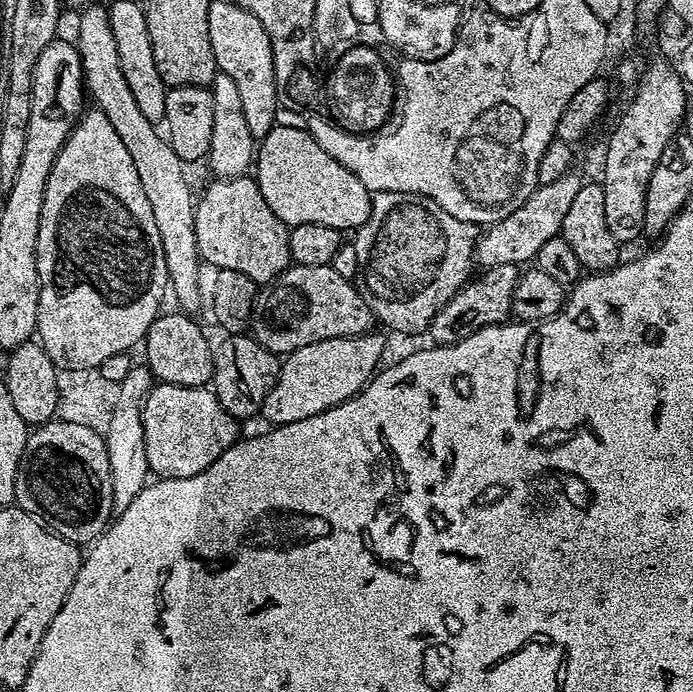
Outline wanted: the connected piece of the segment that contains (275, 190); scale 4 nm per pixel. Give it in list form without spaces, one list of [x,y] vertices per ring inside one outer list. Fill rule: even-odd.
[[[274,127],[259,141],[254,161],[254,179],[262,190],[262,198],[266,198],[266,206],[278,214],[282,223],[295,226],[306,222],[318,222],[318,226],[330,226],[341,230],[355,230],[363,226],[366,218],[370,218],[373,193],[368,191],[362,182],[346,166],[339,164],[303,127]]]

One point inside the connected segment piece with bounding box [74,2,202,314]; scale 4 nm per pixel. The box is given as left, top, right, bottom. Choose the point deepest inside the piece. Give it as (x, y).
(161, 171)

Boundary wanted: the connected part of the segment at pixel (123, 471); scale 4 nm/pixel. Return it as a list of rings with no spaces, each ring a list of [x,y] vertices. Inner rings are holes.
[[[133,366],[130,374],[122,378],[121,394],[118,395],[118,406],[114,410],[109,428],[102,435],[106,454],[110,458],[110,478],[112,479],[112,510],[119,514],[138,498],[138,494],[149,483],[150,473],[146,462],[146,442],[144,441],[144,427],[142,414],[144,413],[144,399],[154,387],[154,377],[147,367]]]

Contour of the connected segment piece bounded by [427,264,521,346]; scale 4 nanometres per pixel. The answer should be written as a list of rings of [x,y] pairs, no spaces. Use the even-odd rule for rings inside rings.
[[[507,264],[483,269],[479,273],[480,277],[477,275],[469,279],[460,292],[454,294],[454,298],[450,298],[450,302],[442,306],[442,310],[438,310],[438,314],[433,318],[427,331],[427,335],[432,336],[431,343],[436,346],[457,344],[479,328],[505,323],[512,316],[512,295],[520,273],[521,269],[517,265]]]

